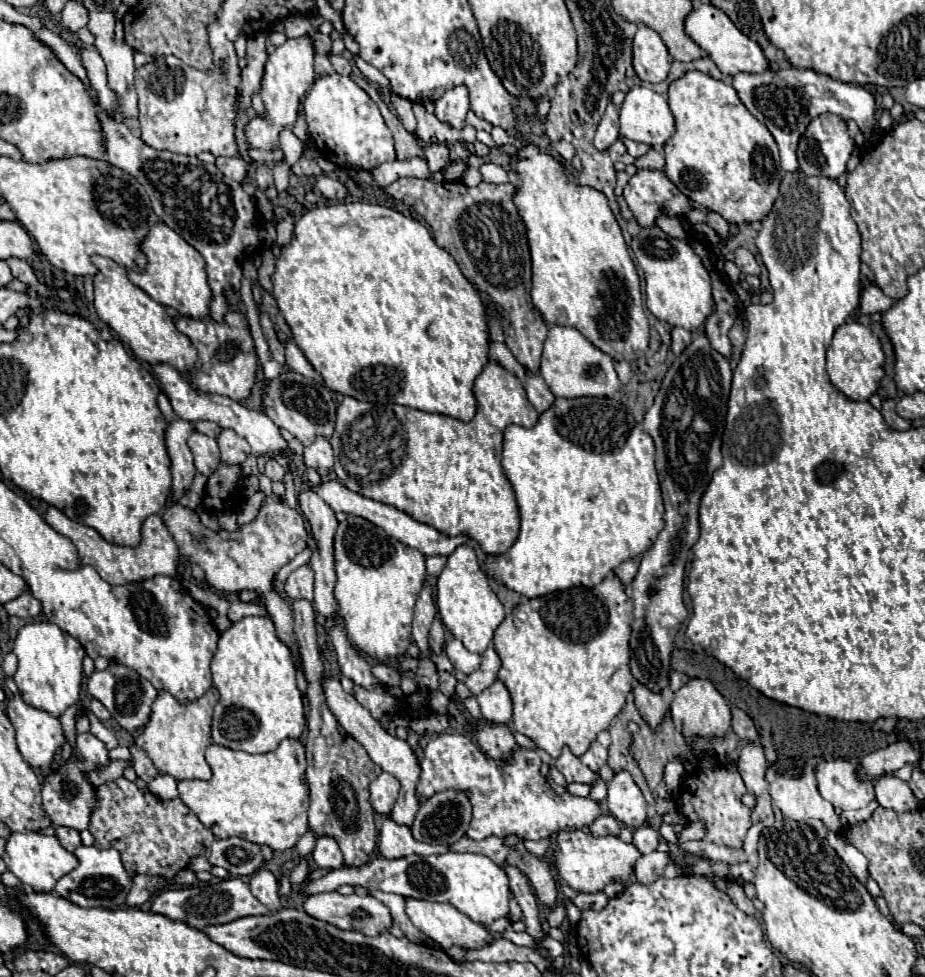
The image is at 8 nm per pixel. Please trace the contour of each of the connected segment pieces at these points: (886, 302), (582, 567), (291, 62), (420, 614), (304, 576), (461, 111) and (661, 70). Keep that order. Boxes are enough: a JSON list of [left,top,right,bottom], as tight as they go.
[[861,286,895,314],[485,398,663,598],[245,36,315,150],[413,582,437,658],[285,564,313,600],[435,86,469,130],[633,24,671,84]]

